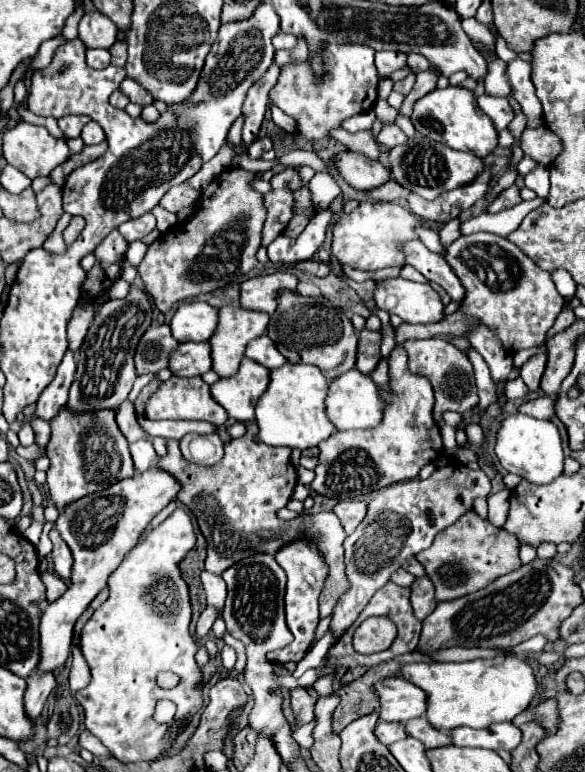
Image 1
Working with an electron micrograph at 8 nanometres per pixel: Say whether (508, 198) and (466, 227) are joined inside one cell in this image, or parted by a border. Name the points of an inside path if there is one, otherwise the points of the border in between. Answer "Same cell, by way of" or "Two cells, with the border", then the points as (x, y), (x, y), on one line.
Two cells, with the border (487, 212), (491, 214), (496, 214), (502, 212), (503, 210), (509, 209), (510, 207), (514, 207), (514, 205), (519, 205), (523, 200)

